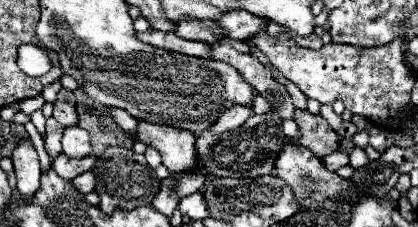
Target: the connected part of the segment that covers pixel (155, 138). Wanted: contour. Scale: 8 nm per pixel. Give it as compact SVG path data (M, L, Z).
M138 122L138 140L158 148L162 154L162 164L172 174L198 170L196 134L172 126Z

